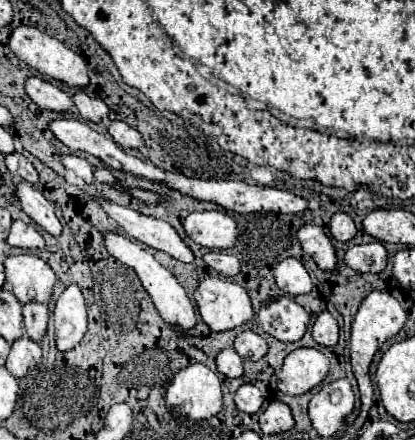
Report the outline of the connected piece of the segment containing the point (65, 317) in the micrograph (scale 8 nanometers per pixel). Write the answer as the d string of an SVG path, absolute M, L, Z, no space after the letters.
M70 285L54 307L54 329L58 351L74 349L86 333L86 305L78 285Z

